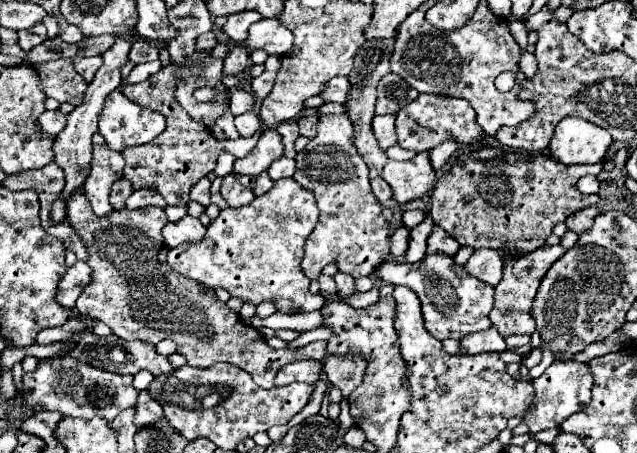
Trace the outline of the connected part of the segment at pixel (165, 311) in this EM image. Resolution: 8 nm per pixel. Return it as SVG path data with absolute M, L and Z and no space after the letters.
M81 187L67 197L67 217L75 233L85 241L91 255L89 267L93 269L91 283L81 293L75 307L81 315L101 319L117 337L125 341L141 339L153 345L161 339L171 339L177 343L177 351L187 357L189 365L211 367L213 363L225 361L245 369L263 389L273 387L281 367L301 359L323 361L329 381L337 385L345 397L363 381L365 363L361 357L331 357L325 351L325 341L297 349L271 349L255 327L241 323L235 311L215 299L213 289L175 273L165 259L167 247L163 245L161 229L167 223L167 215L163 209L121 209L97 217Z

